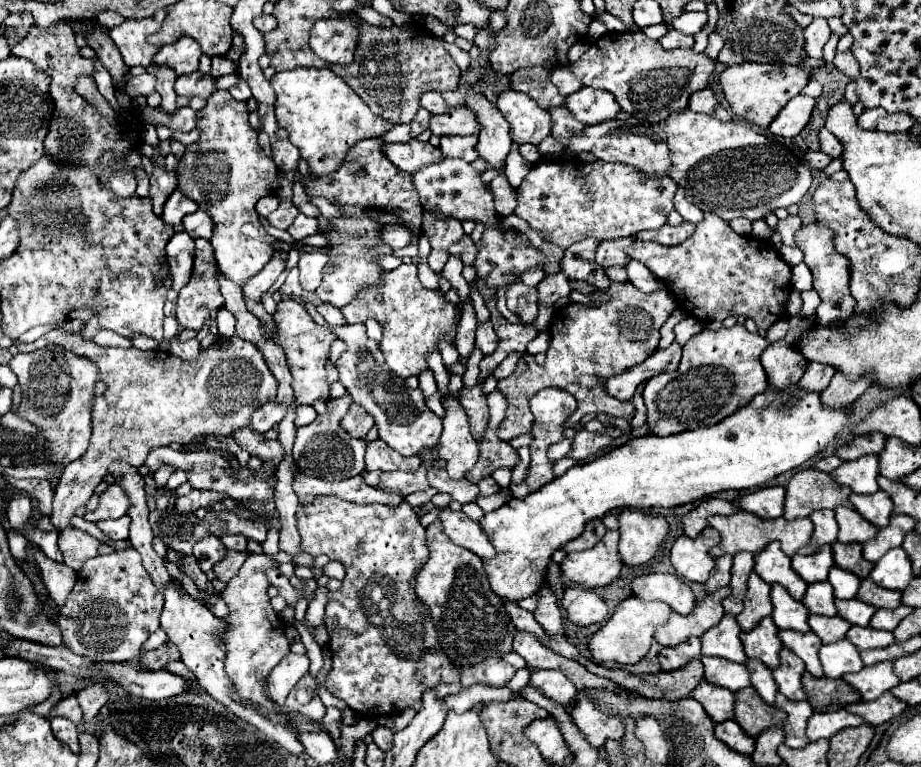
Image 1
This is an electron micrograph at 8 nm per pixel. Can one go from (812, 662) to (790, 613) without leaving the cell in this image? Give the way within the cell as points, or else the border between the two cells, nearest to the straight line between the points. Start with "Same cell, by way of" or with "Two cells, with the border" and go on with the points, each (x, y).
Two cells, with the border (779, 630), (791, 629), (795, 632), (802, 633), (807, 633), (811, 630)

